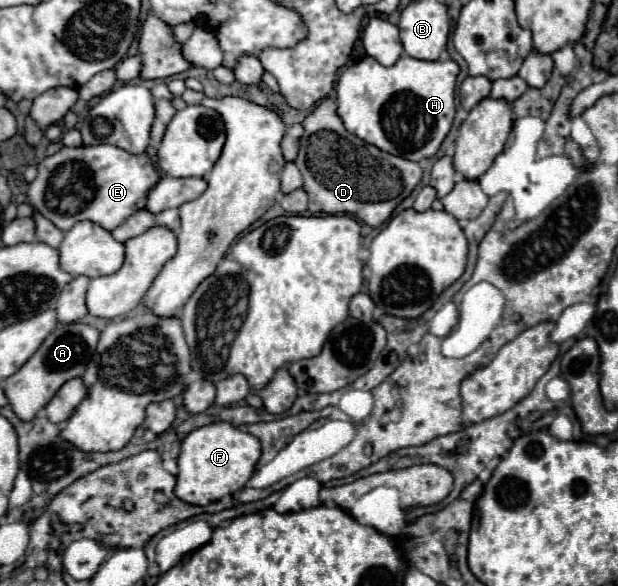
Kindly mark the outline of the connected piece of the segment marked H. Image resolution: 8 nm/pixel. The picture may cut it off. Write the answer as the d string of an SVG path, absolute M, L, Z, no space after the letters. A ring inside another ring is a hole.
M365 57L363 61L347 67L341 77L335 83L335 93L337 93L337 115L343 121L345 129L363 139L365 143L371 143L387 153L411 159L411 161L421 161L423 157L433 157L445 135L451 129L453 117L455 117L455 86L459 73L459 65L453 59L437 59L437 61L423 61L423 59L413 59L413 57L399 57L399 61L391 67L381 65L373 57ZM407 121L409 133L403 135L399 129L399 123Z

